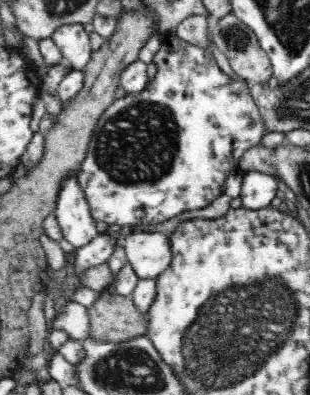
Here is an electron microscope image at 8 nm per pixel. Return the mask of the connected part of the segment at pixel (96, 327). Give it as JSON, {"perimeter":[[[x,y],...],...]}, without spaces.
{"perimeter":[[[103,292],[87,307],[87,315],[89,337],[95,341],[119,343],[145,335],[147,316],[137,311],[132,297]]]}

